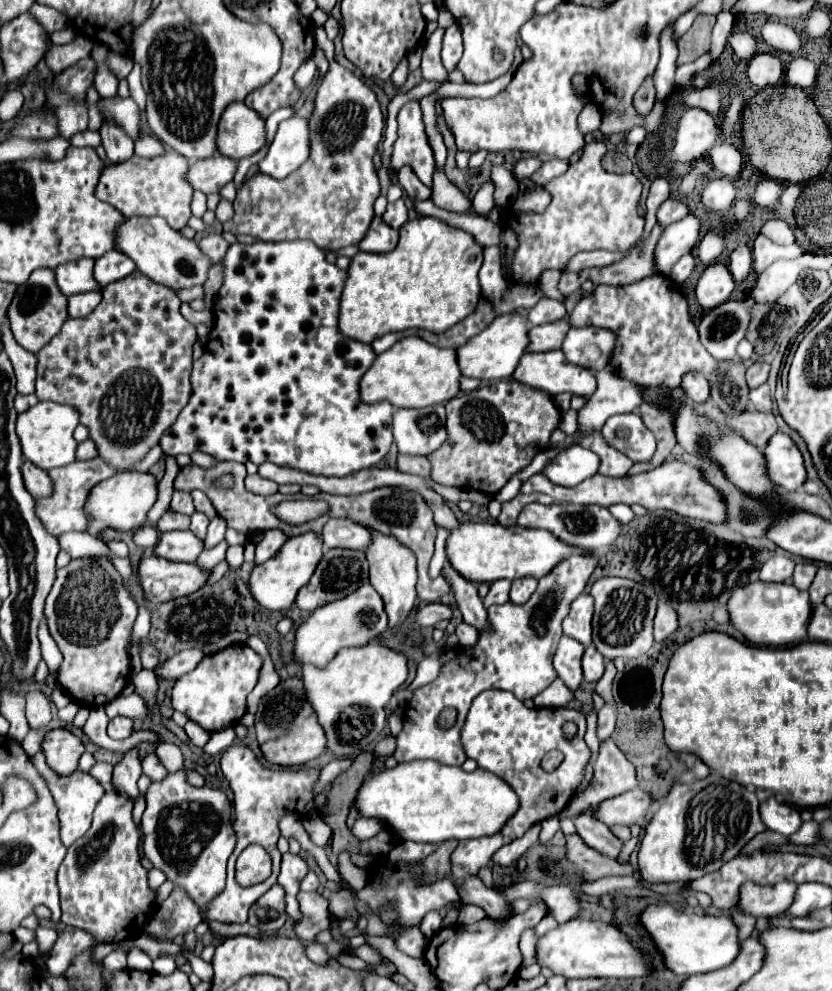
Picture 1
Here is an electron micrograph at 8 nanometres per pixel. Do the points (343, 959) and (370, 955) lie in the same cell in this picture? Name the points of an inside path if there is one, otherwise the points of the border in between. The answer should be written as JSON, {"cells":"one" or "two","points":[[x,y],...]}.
{"cells":"two","points":[[350,952],[353,956],[358,956],[359,958],[364,960],[368,965]]}

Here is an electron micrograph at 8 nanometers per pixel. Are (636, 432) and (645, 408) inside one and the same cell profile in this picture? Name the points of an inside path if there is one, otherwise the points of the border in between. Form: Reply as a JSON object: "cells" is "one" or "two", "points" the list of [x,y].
{"cells":"two","points":[[633,462],[649,461],[657,447],[654,434],[644,425],[643,419],[639,415]]}

